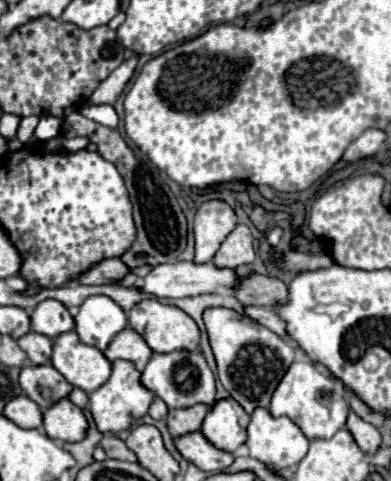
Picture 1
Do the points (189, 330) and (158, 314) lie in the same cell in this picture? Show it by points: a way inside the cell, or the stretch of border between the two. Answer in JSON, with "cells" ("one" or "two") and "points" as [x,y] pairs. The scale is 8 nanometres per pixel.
{"cells":"one","points":[[172,326]]}

